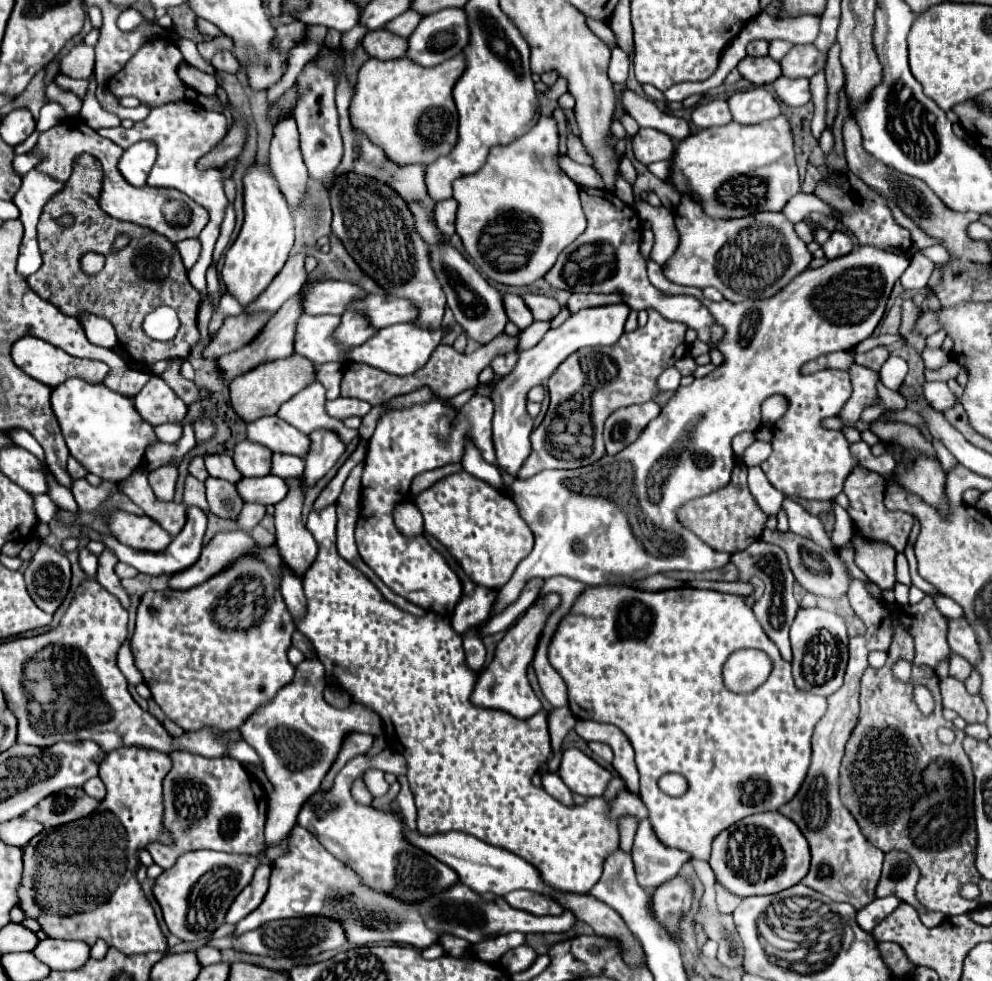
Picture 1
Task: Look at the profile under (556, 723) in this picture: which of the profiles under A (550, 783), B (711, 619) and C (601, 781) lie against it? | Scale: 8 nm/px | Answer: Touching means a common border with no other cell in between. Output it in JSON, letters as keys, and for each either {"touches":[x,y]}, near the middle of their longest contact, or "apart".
{"A":{"touches":[549,771]},"B":{"touches":[572,712]},"C":{"touches":[561,761]}}

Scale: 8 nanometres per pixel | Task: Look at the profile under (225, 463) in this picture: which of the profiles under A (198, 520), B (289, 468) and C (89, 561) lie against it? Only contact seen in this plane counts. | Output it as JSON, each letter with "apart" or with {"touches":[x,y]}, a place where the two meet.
{"A":"apart","B":"apart","C":"apart"}

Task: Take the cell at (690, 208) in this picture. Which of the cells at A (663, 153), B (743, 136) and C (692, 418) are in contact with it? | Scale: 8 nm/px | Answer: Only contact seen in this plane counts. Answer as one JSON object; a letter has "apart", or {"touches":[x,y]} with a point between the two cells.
{"A":"apart","B":{"touches":[726,219]},"C":{"touches":[765,297]}}

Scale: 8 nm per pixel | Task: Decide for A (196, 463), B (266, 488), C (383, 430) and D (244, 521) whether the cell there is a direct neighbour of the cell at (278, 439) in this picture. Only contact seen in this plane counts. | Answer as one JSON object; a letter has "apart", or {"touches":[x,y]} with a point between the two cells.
{"A":"apart","B":"apart","C":"apart","D":"apart"}

